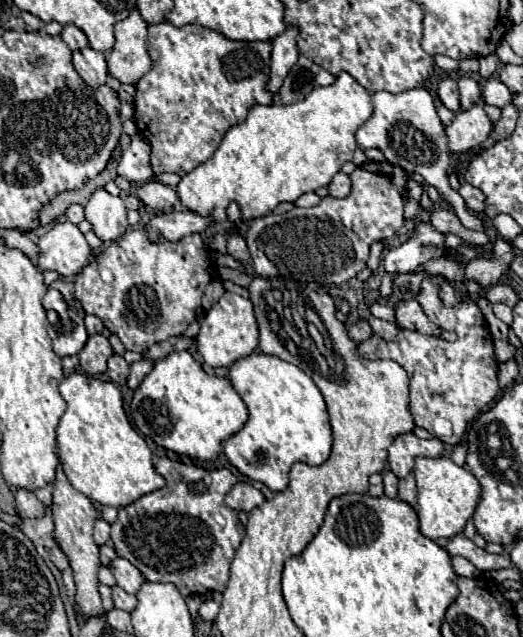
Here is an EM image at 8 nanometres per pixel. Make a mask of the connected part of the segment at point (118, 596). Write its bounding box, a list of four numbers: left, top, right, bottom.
[113,587,137,611]

